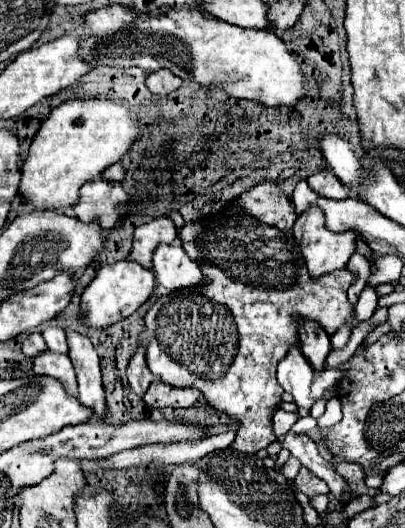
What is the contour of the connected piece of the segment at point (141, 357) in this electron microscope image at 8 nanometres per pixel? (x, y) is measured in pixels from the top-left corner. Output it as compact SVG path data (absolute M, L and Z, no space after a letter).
M139 345L137 351L135 351L135 355L131 357L129 367L127 367L127 377L129 377L131 389L133 389L139 397L143 397L145 389L147 389L149 383L153 381L153 375L151 375L151 371L149 371L147 363L145 363L145 347L143 347L143 345Z

